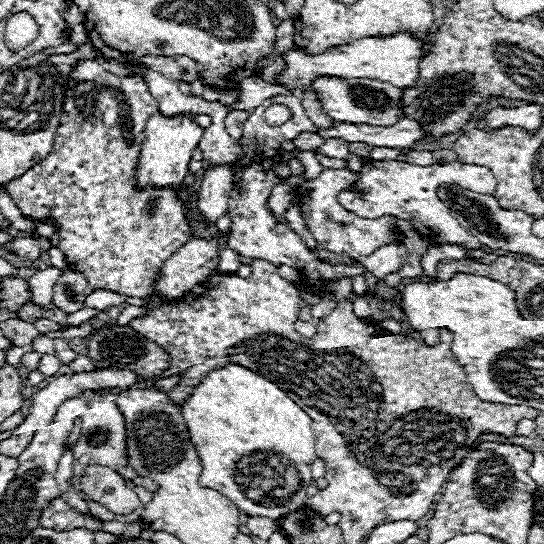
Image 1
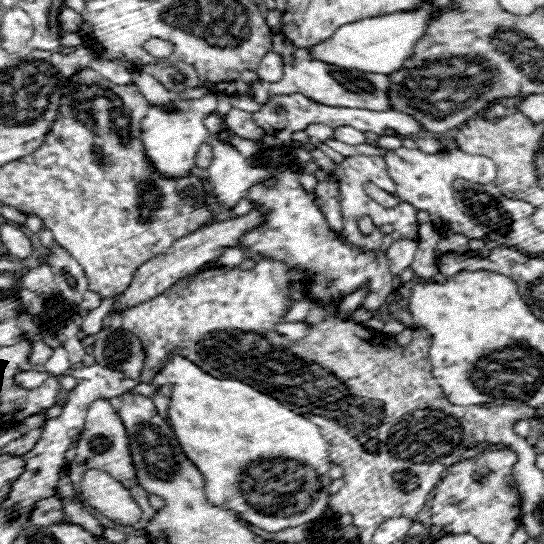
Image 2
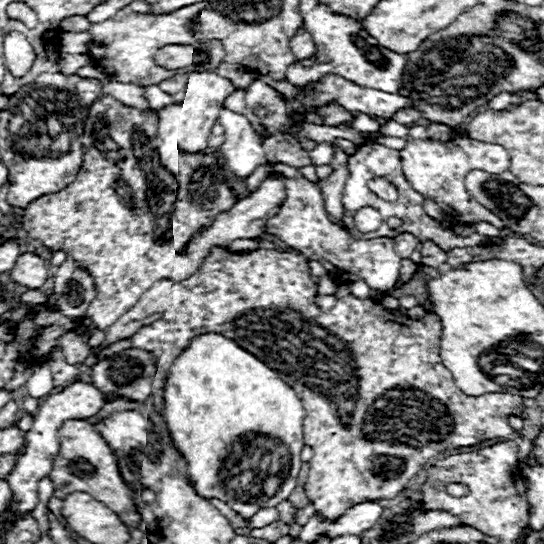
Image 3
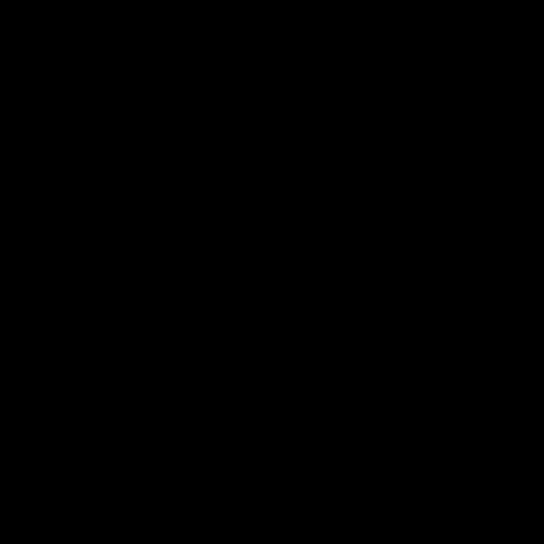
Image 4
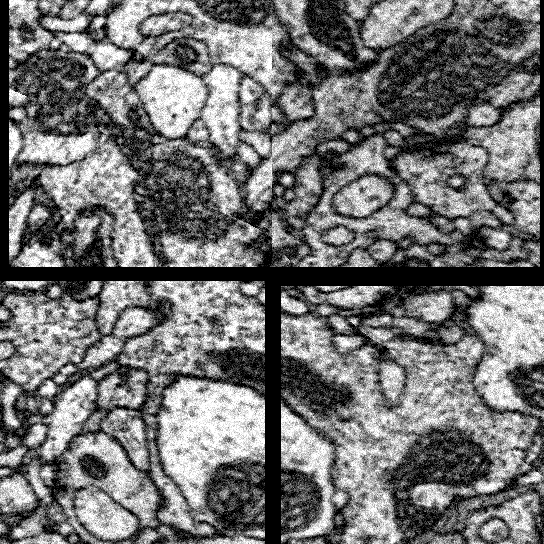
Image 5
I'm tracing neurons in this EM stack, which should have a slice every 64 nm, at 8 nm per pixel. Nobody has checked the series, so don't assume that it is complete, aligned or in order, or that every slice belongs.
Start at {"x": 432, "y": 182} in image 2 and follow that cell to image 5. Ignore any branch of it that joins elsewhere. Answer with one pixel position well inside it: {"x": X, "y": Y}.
{"x": 427, "y": 169}

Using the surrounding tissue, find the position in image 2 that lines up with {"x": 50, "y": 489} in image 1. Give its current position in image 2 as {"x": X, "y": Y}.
{"x": 48, "y": 489}

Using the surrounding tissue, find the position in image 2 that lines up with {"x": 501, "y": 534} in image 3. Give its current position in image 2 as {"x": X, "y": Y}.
{"x": 494, "y": 543}

